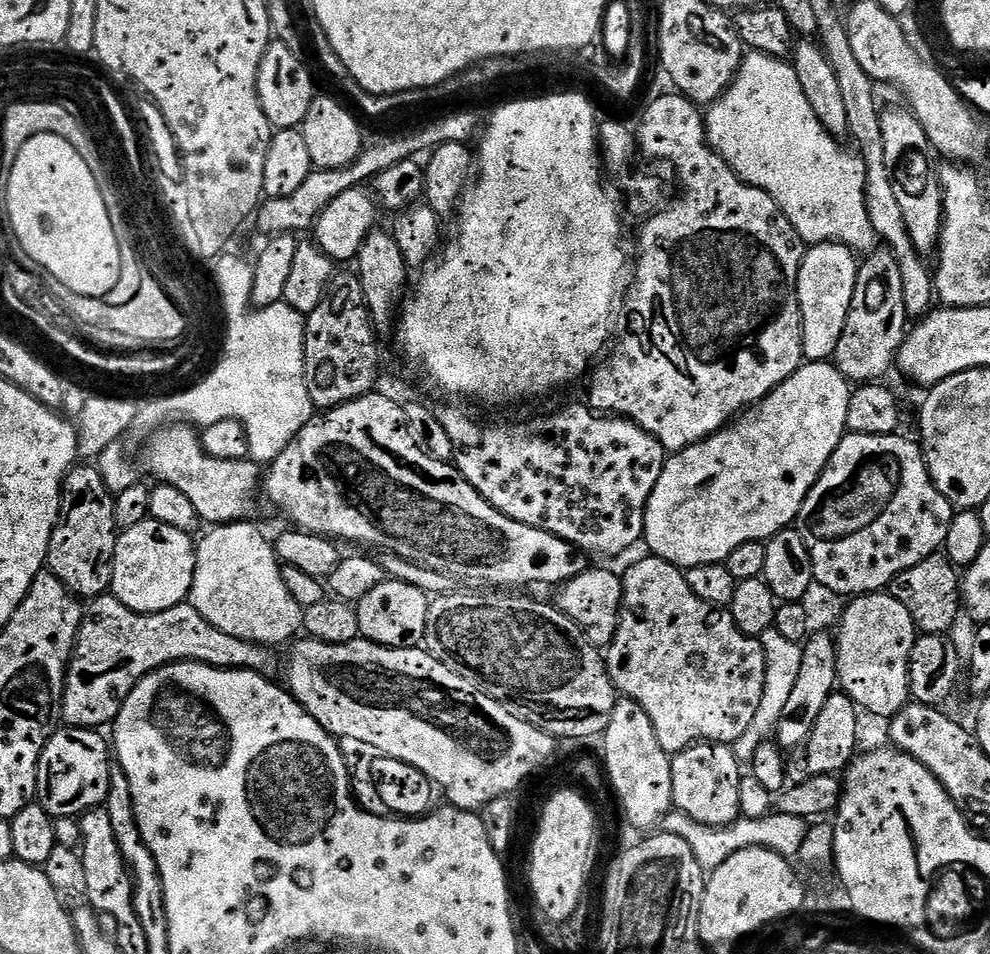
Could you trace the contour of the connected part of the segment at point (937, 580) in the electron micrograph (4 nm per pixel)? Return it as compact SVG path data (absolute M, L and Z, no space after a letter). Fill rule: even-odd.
M937 554L918 562L918 566L910 566L910 570L902 570L902 574L892 579L890 594L895 600L902 602L906 610L910 610L910 618L921 633L939 636L951 633L956 619L962 616L961 583L962 576L957 566L946 555Z

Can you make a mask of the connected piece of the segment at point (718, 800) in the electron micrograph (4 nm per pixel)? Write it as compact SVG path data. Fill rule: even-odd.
M701 742L672 756L672 803L675 811L684 812L691 820L711 828L726 828L741 819L739 808L739 784L742 777L742 761L727 744Z

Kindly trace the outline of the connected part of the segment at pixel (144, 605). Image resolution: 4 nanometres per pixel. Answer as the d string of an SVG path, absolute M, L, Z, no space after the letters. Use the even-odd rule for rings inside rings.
M151 518L123 529L116 537L111 595L135 612L161 612L185 603L196 569L196 544L192 539L189 533Z

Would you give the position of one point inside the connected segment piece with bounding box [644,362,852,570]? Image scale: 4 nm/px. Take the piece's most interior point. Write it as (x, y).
(746, 482)

